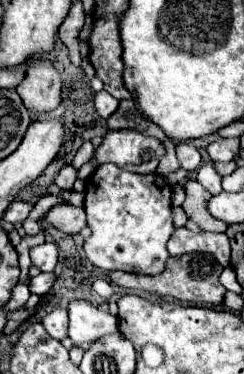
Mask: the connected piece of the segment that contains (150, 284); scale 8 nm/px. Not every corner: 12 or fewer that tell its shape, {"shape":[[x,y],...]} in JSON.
{"shape":[[205,253],[169,257],[159,275],[93,267],[119,287],[221,305],[223,267]]}

